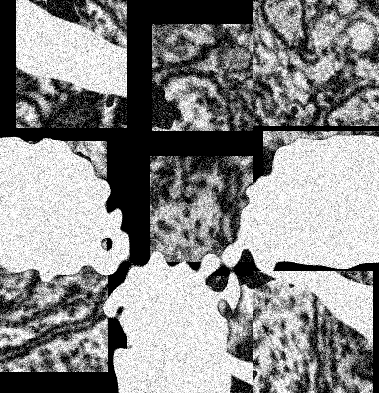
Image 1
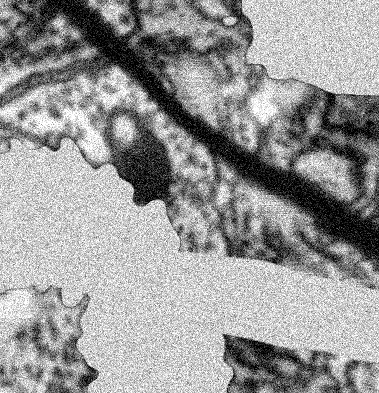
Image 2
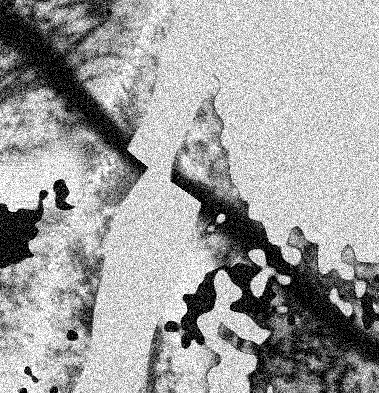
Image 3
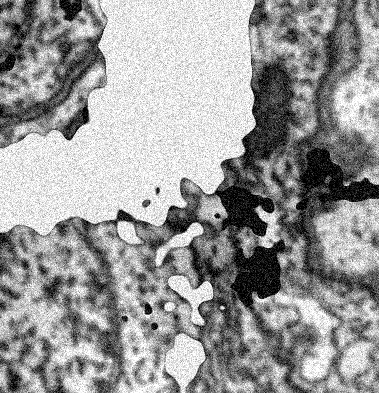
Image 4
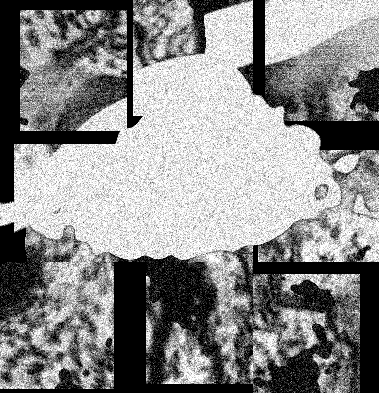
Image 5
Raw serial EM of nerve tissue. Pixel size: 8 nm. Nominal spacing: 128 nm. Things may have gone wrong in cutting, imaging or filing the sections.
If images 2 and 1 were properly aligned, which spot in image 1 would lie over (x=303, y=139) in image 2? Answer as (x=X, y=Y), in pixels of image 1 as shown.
(x=331, y=100)

